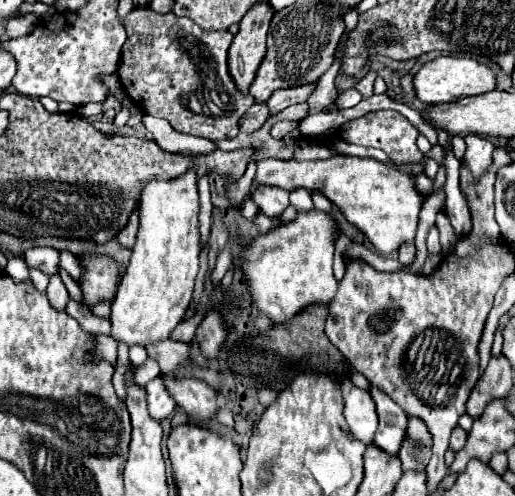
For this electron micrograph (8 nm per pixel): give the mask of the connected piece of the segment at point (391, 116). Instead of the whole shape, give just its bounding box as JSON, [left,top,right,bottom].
[336,112,422,164]

